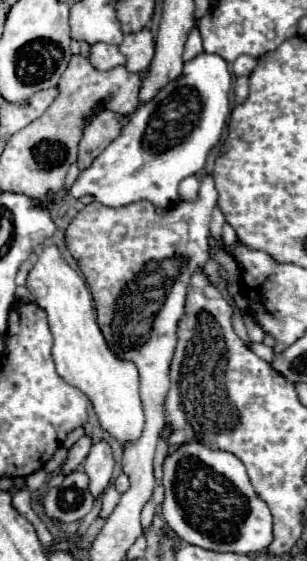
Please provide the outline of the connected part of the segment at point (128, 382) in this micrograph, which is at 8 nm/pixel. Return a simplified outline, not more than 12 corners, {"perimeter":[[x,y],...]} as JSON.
{"perimeter":[[55,244],[25,286],[57,374],[121,444],[145,424],[137,368],[115,358],[83,276]]}

